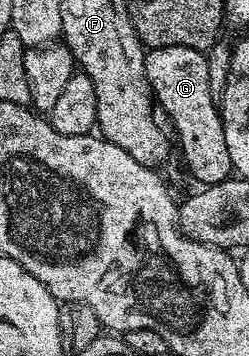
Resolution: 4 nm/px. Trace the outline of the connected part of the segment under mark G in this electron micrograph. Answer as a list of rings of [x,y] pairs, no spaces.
[[[160,47],[146,54],[146,78],[157,104],[170,116],[174,124],[176,145],[182,148],[182,157],[190,173],[205,187],[220,184],[231,176],[232,166],[228,143],[224,143],[224,127],[219,102],[214,101],[208,83],[206,53],[192,47]]]

